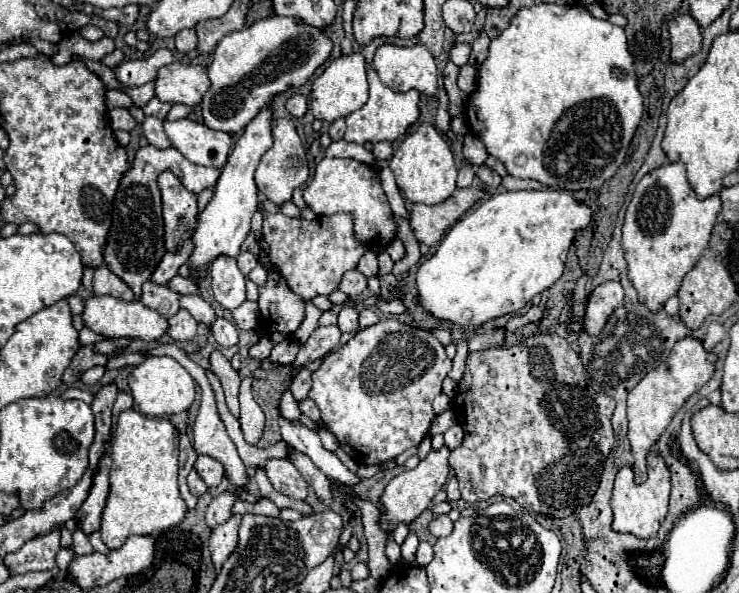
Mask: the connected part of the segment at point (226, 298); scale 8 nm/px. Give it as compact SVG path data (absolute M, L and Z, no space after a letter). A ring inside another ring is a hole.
M227 256L215 258L213 264L211 264L211 276L213 276L211 286L213 286L215 300L223 308L235 310L237 306L241 306L247 300L245 298L245 282L247 282L247 278L237 268L235 258L227 258Z

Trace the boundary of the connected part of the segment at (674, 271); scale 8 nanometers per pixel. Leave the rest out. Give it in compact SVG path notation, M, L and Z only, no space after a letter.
M665 162L641 178L625 212L621 244L629 264L629 280L639 294L639 302L651 312L661 310L663 304L677 294L683 276L697 264L701 252L707 248L719 210L721 200L717 196L703 202L697 200L681 162Z

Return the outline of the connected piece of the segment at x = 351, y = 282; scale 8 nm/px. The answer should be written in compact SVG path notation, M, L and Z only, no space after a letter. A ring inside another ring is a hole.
M357 268L355 270L347 270L339 282L339 290L347 296L347 298L357 298L363 290L367 288L367 276L361 274Z

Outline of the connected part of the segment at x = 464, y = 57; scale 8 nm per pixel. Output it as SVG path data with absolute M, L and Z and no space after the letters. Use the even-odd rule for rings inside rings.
M455 44L451 50L451 62L455 62L457 66L465 66L471 54L471 46L469 44Z

